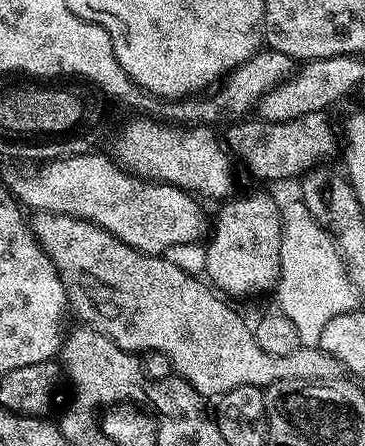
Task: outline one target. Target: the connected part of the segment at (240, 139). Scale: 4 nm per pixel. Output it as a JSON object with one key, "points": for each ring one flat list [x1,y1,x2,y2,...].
{"points":[[312,112,311,114,303,114,303,118,291,118,287,122,271,122,270,120,262,120,260,118,241,118,230,126,226,132,223,132,224,143,228,149,255,175,261,180,289,180,300,178,312,168,318,167,322,162,329,162,333,155,338,155,339,144,337,148,337,132,333,129,333,124,328,120,325,112]]}

